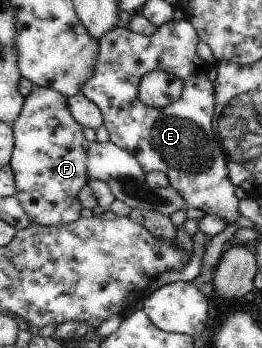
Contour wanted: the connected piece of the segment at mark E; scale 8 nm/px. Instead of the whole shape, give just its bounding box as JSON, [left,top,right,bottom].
[81,19,241,225]

